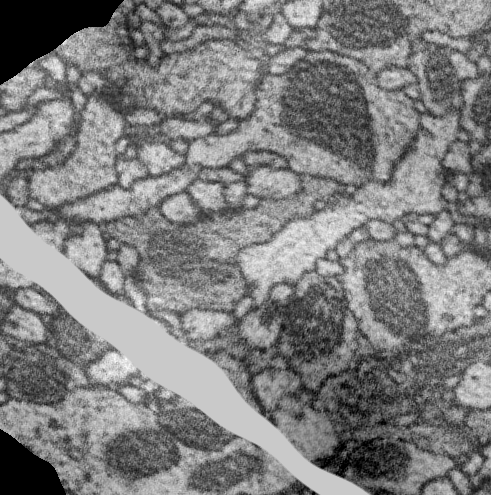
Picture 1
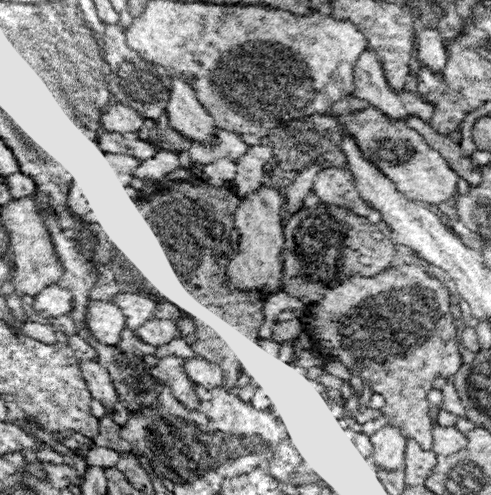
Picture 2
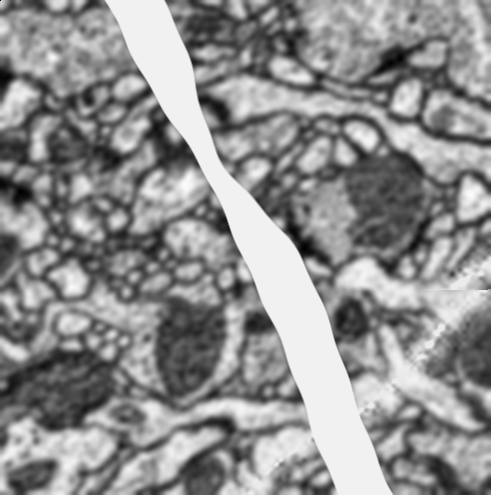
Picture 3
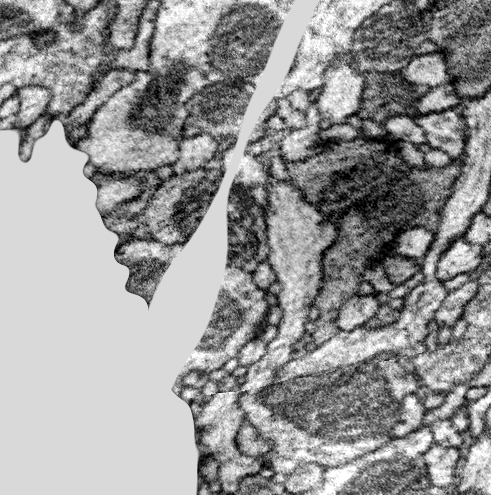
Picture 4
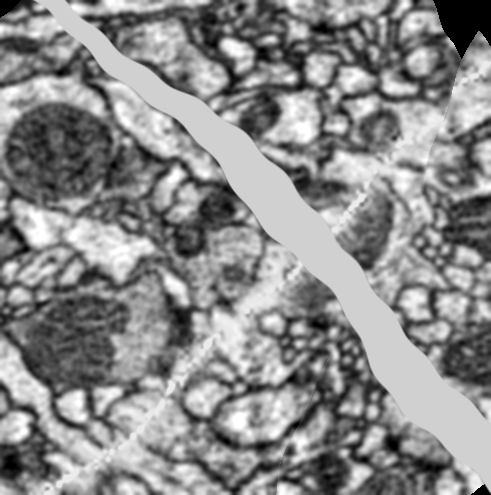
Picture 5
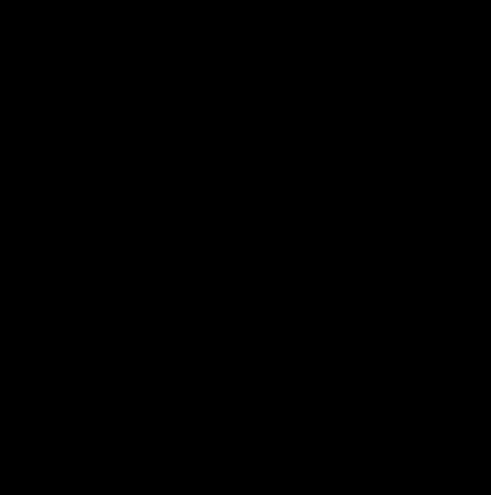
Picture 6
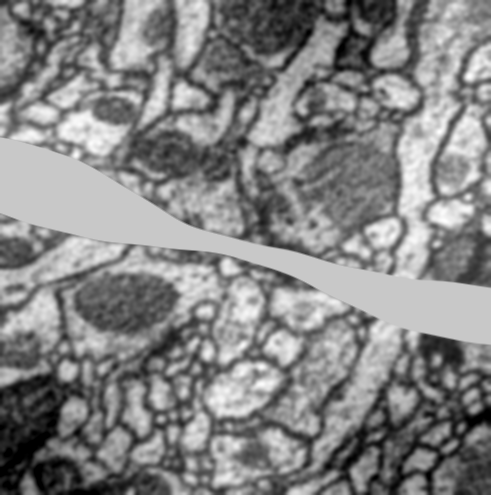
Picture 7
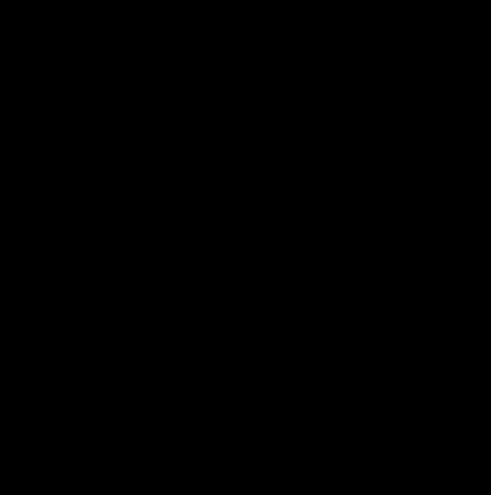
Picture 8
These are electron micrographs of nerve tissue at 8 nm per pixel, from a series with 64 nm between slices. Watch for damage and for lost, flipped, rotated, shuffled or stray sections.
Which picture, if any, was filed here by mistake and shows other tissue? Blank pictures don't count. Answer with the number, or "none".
none

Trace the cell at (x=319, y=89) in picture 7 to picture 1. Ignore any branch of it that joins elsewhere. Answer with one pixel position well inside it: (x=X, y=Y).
(x=113, y=277)

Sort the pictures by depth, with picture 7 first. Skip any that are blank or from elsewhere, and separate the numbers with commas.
7, 5, 3, 2, 4, 1

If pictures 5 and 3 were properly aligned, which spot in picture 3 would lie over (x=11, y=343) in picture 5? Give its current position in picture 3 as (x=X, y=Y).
(x=434, y=178)

